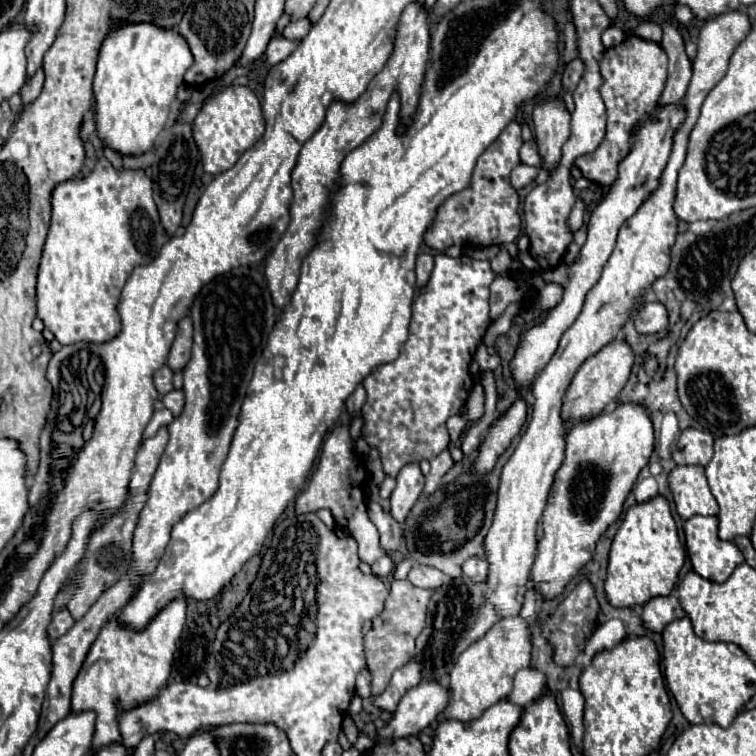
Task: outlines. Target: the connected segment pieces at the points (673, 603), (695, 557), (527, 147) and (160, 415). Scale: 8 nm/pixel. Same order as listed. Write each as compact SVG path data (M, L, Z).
M671 594L671 596L657 596L653 600L649 600L643 606L643 626L655 634L659 634L669 622L683 618L683 610L679 606L679 600Z
M693 516L683 524L683 532L693 570L705 580L723 584L745 562L733 542L719 540L717 516Z
M531 140L531 142L525 142L523 146L521 146L521 162L523 164L529 164L529 166L541 166L541 158L539 158L539 154L537 154L537 146L535 146L535 142Z
M157 410L157 412L153 414L149 426L145 428L143 438L151 438L151 436L155 436L155 432L157 432L161 426L165 426L165 422L171 422L171 420L173 420L171 410Z

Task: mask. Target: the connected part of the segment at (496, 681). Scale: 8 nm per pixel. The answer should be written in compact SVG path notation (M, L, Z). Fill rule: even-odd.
M517 616L497 622L481 640L473 642L457 660L449 674L449 704L441 712L441 718L455 718L459 722L471 722L483 714L489 706L507 698L513 690L513 676L517 670L527 668L531 660L531 626Z

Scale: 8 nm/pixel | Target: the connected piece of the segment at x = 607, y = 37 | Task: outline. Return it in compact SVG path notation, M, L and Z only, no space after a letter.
M611 24L611 26L603 32L601 40L603 40L603 46L605 46L605 48L611 48L611 46L617 46L619 42L625 40L625 32L623 32L623 28Z

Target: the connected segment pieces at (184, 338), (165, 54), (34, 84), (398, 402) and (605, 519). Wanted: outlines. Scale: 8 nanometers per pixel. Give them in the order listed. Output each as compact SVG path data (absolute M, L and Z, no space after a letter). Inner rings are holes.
M183 318L177 326L177 336L173 340L169 358L167 358L167 366L173 372L181 372L185 368L185 364L189 362L191 356L191 336L193 336L193 324L191 318Z
M117 22L101 44L93 82L95 124L105 146L119 154L151 150L169 120L177 86L183 82L191 62L191 50L179 30L153 22Z
M40 68L36 72L35 76L25 83L25 88L21 90L21 98L23 98L23 102L25 102L25 104L33 102L33 100L35 100L35 98L41 94L41 88L43 88L44 80L44 71L42 68Z
M437 254L435 268L431 272L431 280L425 288L425 294L417 296L413 302L409 338L403 346L405 352L399 352L397 360L381 364L363 380L363 386L367 390L367 402L361 408L365 418L363 436L369 446L379 448L385 474L397 476L403 466L417 464L421 460L433 460L439 452L447 448L449 434L445 422L449 416L457 414L467 400L471 384L469 364L479 346L479 338L483 340L491 324L489 284L493 280L495 272L491 272L487 260L473 260L467 256L451 258L445 254Z
M639 404L611 406L597 418L573 426L565 442L565 458L543 510L543 536L531 568L533 588L543 600L557 598L581 566L593 558L597 540L619 518L637 474L647 466L655 448L653 424Z

